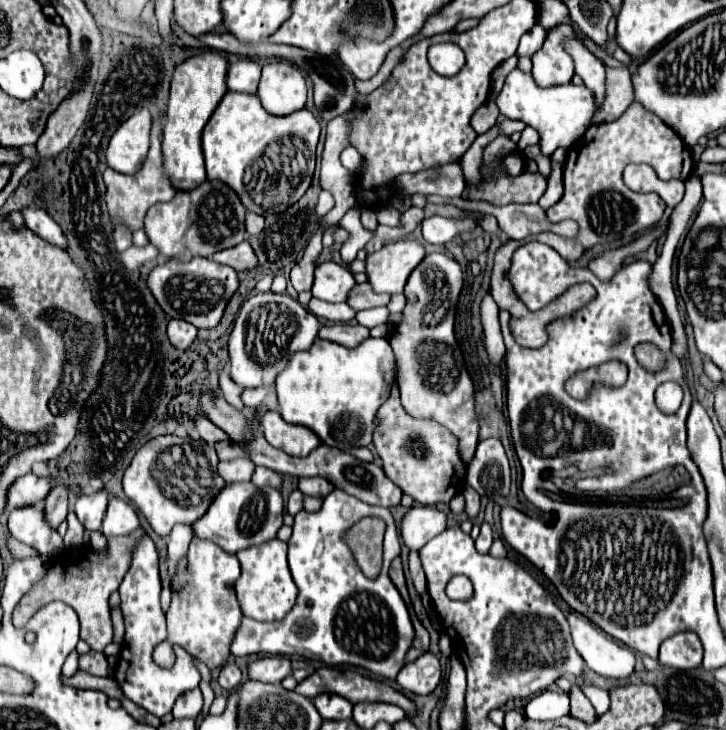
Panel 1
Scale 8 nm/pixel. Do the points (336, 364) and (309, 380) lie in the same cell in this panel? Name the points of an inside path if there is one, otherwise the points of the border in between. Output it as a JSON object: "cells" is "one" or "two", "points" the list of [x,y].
{"cells":"one","points":[[322,376]]}

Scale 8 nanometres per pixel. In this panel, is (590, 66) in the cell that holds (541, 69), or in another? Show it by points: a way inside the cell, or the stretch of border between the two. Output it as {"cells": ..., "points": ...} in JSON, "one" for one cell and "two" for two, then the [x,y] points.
{"cells":"two","points":[[575,76],[574,62],[571,60],[569,53],[565,50],[563,40],[572,37],[578,37]]}

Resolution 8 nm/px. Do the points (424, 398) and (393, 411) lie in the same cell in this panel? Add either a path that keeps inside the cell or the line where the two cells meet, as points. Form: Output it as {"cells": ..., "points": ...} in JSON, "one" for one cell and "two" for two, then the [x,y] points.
{"cells":"two","points":[[395,382],[399,387],[402,407],[412,417],[426,418],[427,420],[433,419],[458,436],[459,452],[467,464]]}

